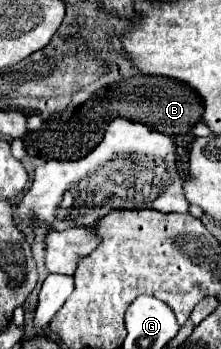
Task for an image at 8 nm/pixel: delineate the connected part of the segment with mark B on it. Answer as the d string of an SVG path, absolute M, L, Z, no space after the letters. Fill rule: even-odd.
M134 75L122 79L120 83L104 87L100 93L96 93L94 99L86 101L76 109L64 109L52 113L36 133L24 139L24 145L28 155L38 155L46 159L80 159L86 157L100 143L100 139L104 137L104 129L112 119L126 117L150 125L166 135L172 135L178 147L178 161L186 163L190 155L190 145L196 139L190 131L198 121L202 121L202 113L204 113L204 103L200 95L186 83L168 77Z

